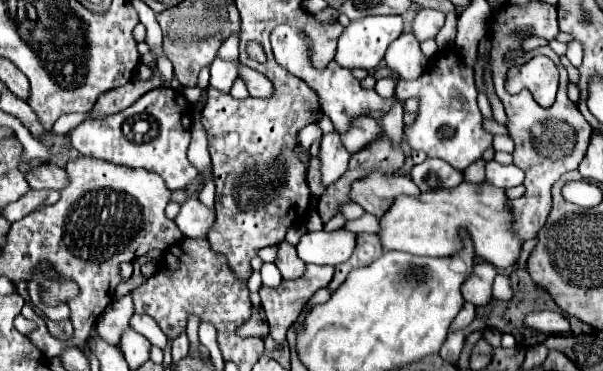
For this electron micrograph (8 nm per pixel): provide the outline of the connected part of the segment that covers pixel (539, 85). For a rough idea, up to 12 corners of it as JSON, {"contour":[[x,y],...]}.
{"contour":[[536,55],[510,67],[506,90],[528,89],[540,107],[558,91],[558,67]]}

